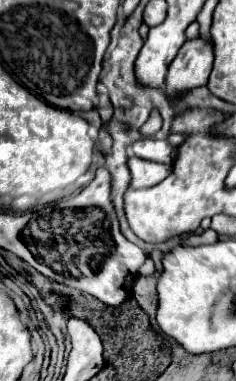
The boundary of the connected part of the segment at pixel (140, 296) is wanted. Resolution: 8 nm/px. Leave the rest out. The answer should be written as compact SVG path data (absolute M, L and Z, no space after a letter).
M138 275L136 281L134 281L134 287L132 287L134 299L136 299L138 305L148 313L149 321L153 328L155 328L156 325L155 315L157 308L156 298L152 296L154 285L156 285L156 283L152 283L152 277L142 277L142 275Z

